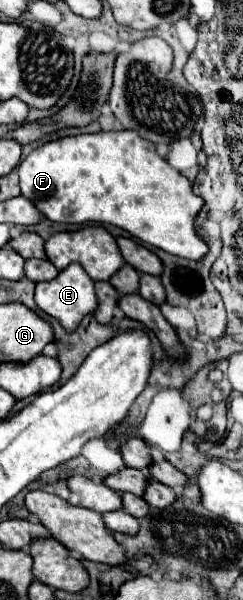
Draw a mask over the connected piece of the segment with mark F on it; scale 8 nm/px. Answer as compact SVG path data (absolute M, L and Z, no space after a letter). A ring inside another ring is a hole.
M100 131L74 137L60 137L36 147L20 165L20 189L26 199L34 203L50 221L58 223L110 223L126 229L136 239L160 247L172 255L186 259L200 259L208 247L194 229L194 219L204 201L194 195L190 181L172 169L166 159L156 153L152 141L140 137L136 131Z

